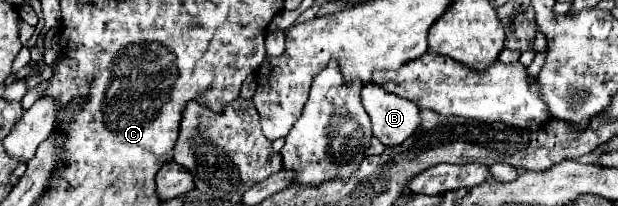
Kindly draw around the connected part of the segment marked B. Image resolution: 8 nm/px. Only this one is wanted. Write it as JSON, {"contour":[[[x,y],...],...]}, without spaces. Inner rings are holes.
{"contour":[[[366,84],[362,104],[372,118],[374,136],[384,146],[400,146],[420,130],[420,108],[400,96],[382,92],[376,84]]]}

